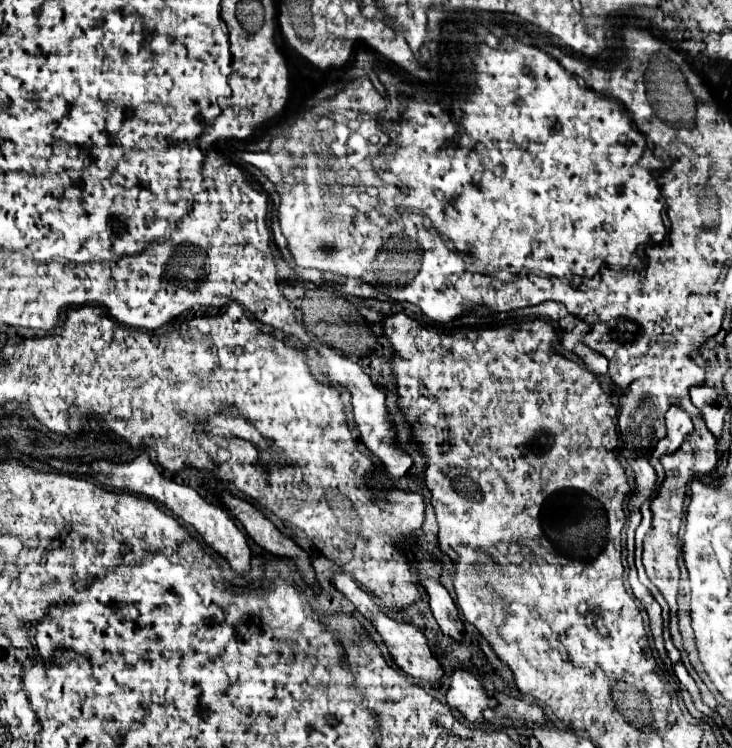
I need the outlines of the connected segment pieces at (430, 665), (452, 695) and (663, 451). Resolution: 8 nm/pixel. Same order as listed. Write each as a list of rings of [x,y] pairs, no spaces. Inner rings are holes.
[[[334,571],[332,577],[334,577],[336,589],[342,591],[344,597],[346,597],[348,601],[352,601],[352,603],[356,605],[356,609],[358,609],[358,611],[376,627],[376,631],[382,635],[382,639],[384,639],[384,643],[386,643],[392,659],[396,661],[396,665],[398,665],[400,669],[404,669],[408,675],[412,675],[412,677],[416,677],[416,679],[424,679],[424,681],[428,681],[428,683],[436,683],[436,681],[442,677],[442,669],[440,669],[436,657],[432,655],[432,651],[430,651],[430,647],[428,647],[428,641],[426,641],[426,637],[424,637],[424,633],[422,633],[420,627],[410,625],[410,623],[400,623],[400,621],[396,621],[396,619],[390,619],[390,617],[372,601],[372,597],[370,597],[350,575],[346,575],[346,573],[342,573],[342,571]]]
[[[454,669],[450,673],[450,685],[446,689],[446,701],[452,709],[458,709],[470,721],[482,721],[482,711],[494,707],[496,701],[486,695],[480,681],[468,669]]]
[[[678,405],[668,409],[666,427],[668,427],[666,437],[662,441],[658,441],[658,445],[656,445],[654,453],[652,453],[652,457],[656,457],[656,459],[662,457],[662,455],[668,455],[668,453],[674,453],[682,445],[682,441],[686,441],[690,431],[694,431],[690,415]]]

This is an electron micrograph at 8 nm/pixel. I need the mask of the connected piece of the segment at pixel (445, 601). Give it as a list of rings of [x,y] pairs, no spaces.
[[[418,579],[420,585],[426,589],[428,597],[430,597],[430,609],[440,625],[440,629],[450,635],[452,639],[460,641],[462,639],[462,621],[458,615],[458,609],[450,597],[450,593],[446,591],[444,585],[440,585],[440,581],[428,581],[428,579]]]

